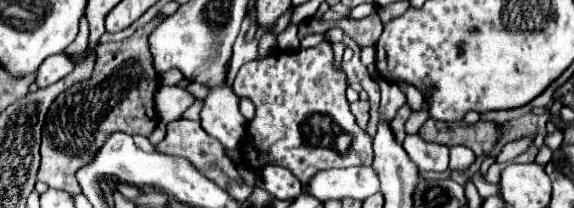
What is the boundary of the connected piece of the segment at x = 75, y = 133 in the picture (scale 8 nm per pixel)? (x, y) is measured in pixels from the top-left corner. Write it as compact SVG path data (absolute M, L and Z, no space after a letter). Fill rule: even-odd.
M156 16L144 28L138 28L130 38L112 44L98 44L96 68L90 80L62 92L50 106L42 130L42 162L38 180L50 188L80 192L74 172L96 154L96 148L110 132L148 136L158 124L154 94L160 88L160 76L154 68L154 58L148 48L148 36L166 16ZM96 126L96 136L94 136Z

